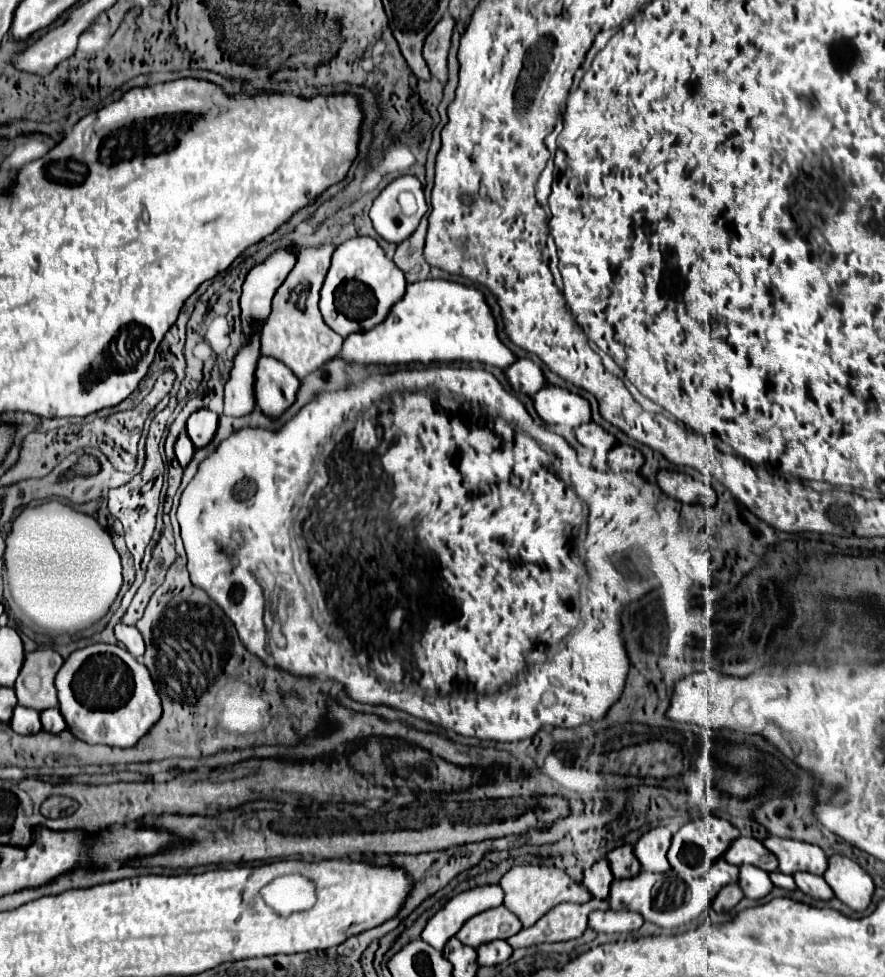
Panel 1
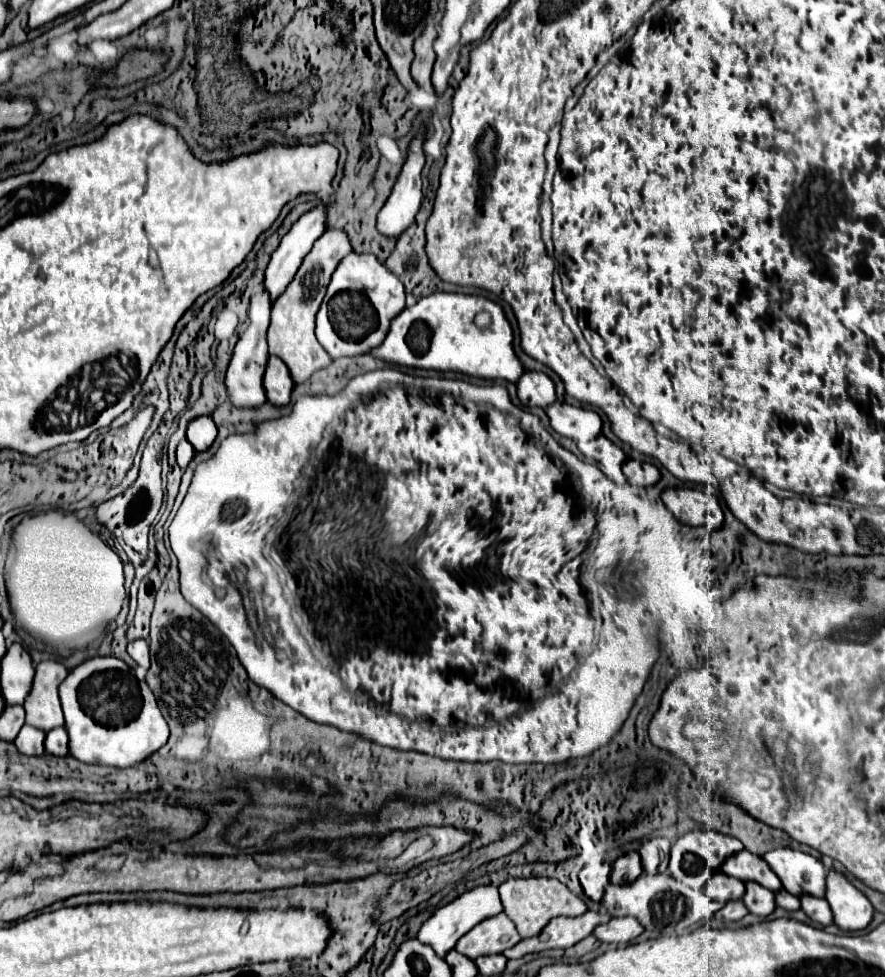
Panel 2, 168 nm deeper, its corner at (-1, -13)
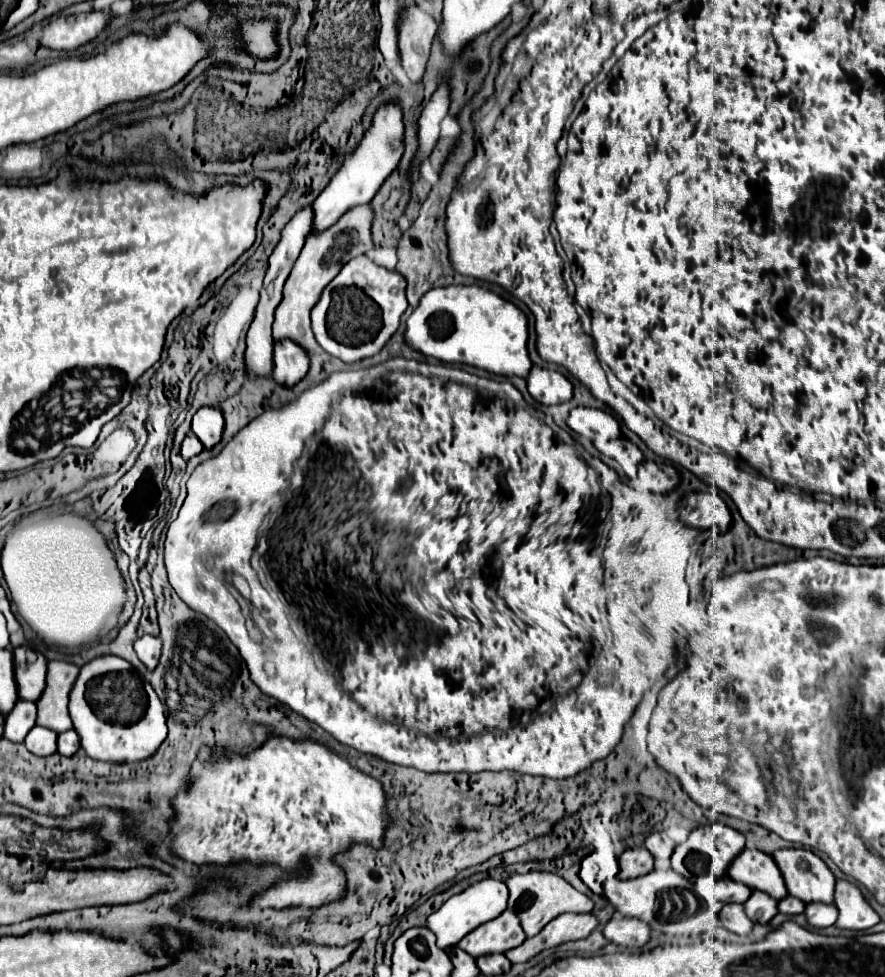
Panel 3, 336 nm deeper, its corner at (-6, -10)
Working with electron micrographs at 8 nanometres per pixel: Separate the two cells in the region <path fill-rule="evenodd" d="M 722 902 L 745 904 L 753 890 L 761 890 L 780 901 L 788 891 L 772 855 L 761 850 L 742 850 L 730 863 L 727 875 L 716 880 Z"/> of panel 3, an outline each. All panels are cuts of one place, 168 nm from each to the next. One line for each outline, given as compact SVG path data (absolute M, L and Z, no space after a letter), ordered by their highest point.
M742 850L730 863L727 876L741 884L747 884L752 891L766 892L778 901L788 895L784 877L776 861L772 859L772 855L761 850Z
M727 875L718 878L716 886L718 886L718 896L720 896L722 902L740 903L743 905L753 892L748 888L747 884L732 880Z

